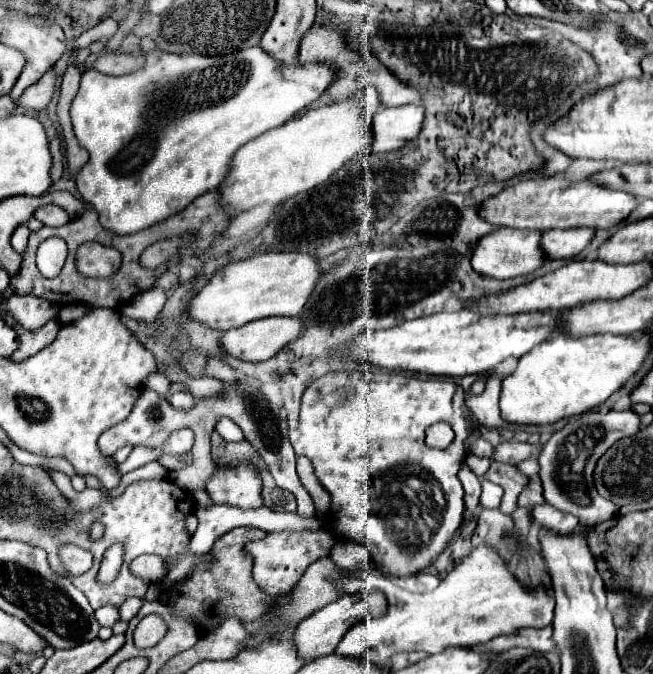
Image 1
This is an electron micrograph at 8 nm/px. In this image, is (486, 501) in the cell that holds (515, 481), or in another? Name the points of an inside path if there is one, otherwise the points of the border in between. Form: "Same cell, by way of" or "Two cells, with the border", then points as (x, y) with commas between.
Two cells, with the border (484, 477), (487, 480), (493, 482), (494, 484), (498, 484), (499, 486), (503, 487), (504, 494), (501, 500), (500, 508)

